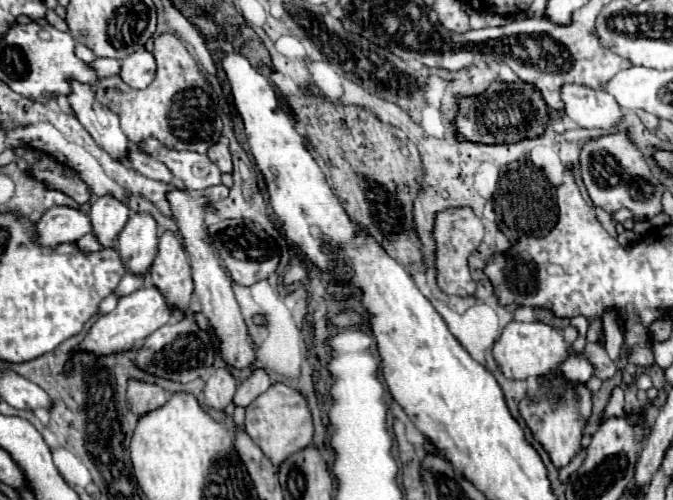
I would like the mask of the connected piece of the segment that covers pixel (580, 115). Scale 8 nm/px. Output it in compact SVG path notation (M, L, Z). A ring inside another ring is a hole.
M564 85L562 101L566 115L588 129L614 129L626 115L610 93L584 85Z

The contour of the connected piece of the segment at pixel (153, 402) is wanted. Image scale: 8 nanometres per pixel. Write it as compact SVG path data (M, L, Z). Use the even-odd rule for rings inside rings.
M130 381L128 385L128 395L126 401L130 403L130 409L134 411L136 417L146 415L146 411L154 411L158 407L162 407L162 403L166 403L168 395L164 389L160 389L158 385L150 385L150 383L138 383L138 381Z

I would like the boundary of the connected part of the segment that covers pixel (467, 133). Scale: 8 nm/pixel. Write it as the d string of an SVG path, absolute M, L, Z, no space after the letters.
M492 81L490 87L476 95L476 97L456 97L458 113L454 117L456 139L458 141L472 141L472 143L496 143L496 145L510 145L520 143L524 139L534 139L544 133L550 123L550 107L530 83L504 83Z

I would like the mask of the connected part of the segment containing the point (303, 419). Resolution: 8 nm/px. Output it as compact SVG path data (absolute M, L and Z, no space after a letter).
M274 383L266 393L258 395L258 399L254 399L254 403L246 407L244 427L246 433L276 467L282 465L282 459L286 459L286 455L292 455L294 451L302 451L312 445L314 427L308 403L298 391L284 383Z

